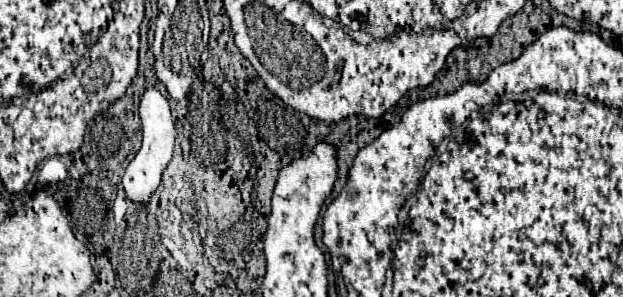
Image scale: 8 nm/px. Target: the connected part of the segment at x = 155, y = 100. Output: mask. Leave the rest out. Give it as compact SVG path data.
M148 86L146 92L144 92L144 96L142 96L142 102L140 102L140 120L142 120L142 130L144 130L142 146L140 146L136 158L128 164L128 168L126 168L124 176L122 176L122 188L124 188L126 196L132 202L148 206L152 194L160 186L162 172L164 172L164 168L168 166L168 162L172 158L174 140L176 140L176 128L174 128L174 120L170 116L168 100L154 86Z

